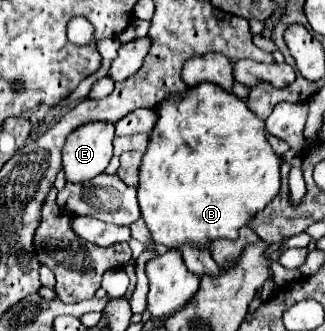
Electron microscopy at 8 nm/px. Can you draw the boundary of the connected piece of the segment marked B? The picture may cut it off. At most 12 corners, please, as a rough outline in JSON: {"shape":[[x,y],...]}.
{"shape":[[242,99],[156,107],[138,203],[168,249],[236,241],[280,189]]}

